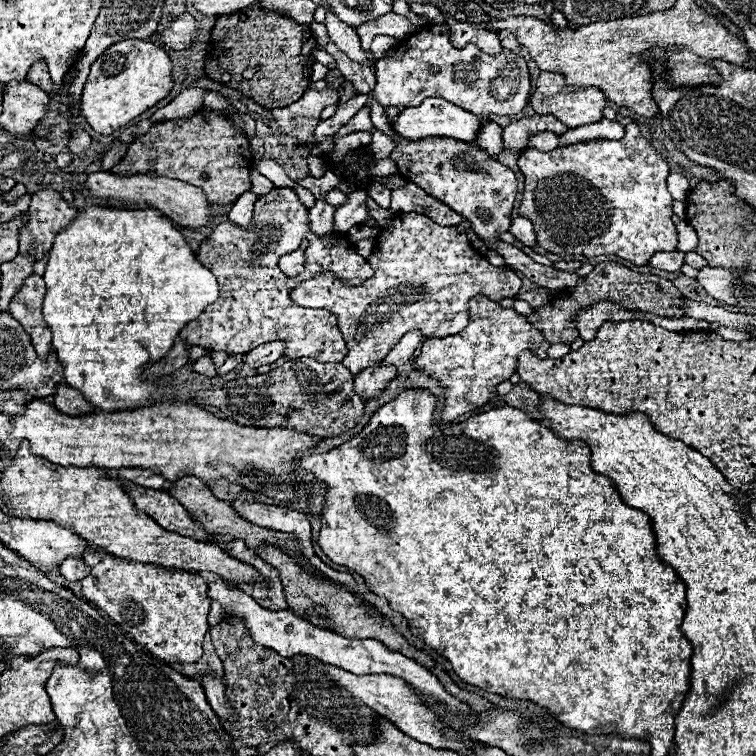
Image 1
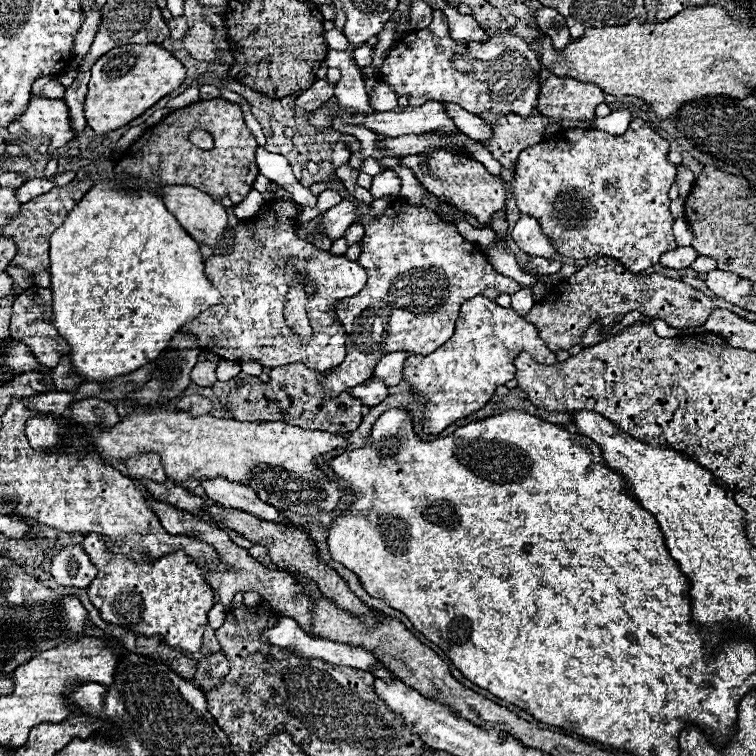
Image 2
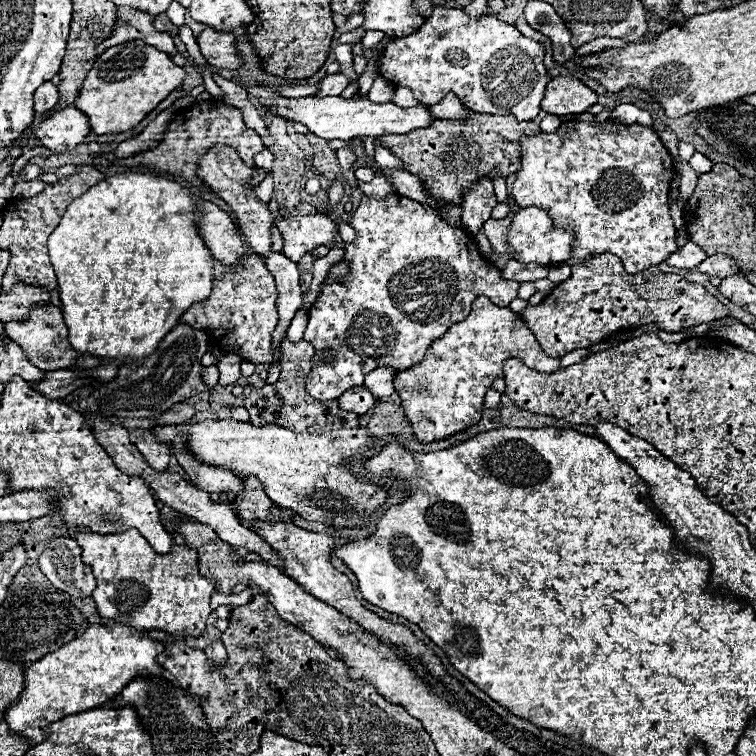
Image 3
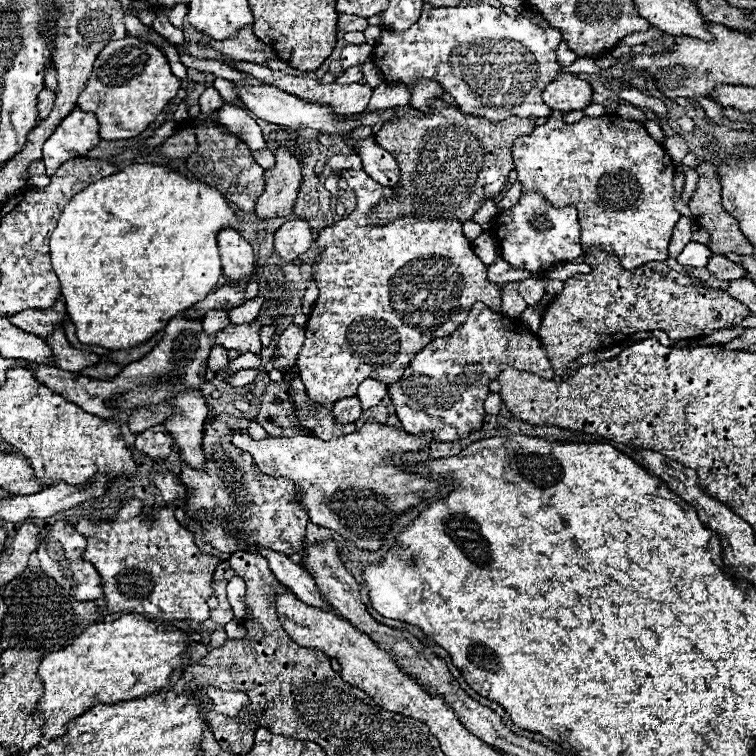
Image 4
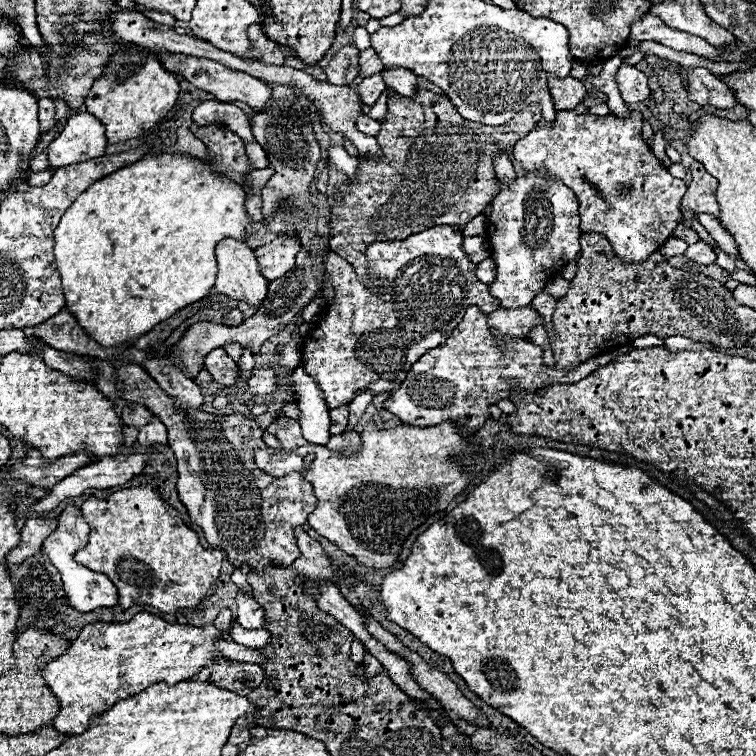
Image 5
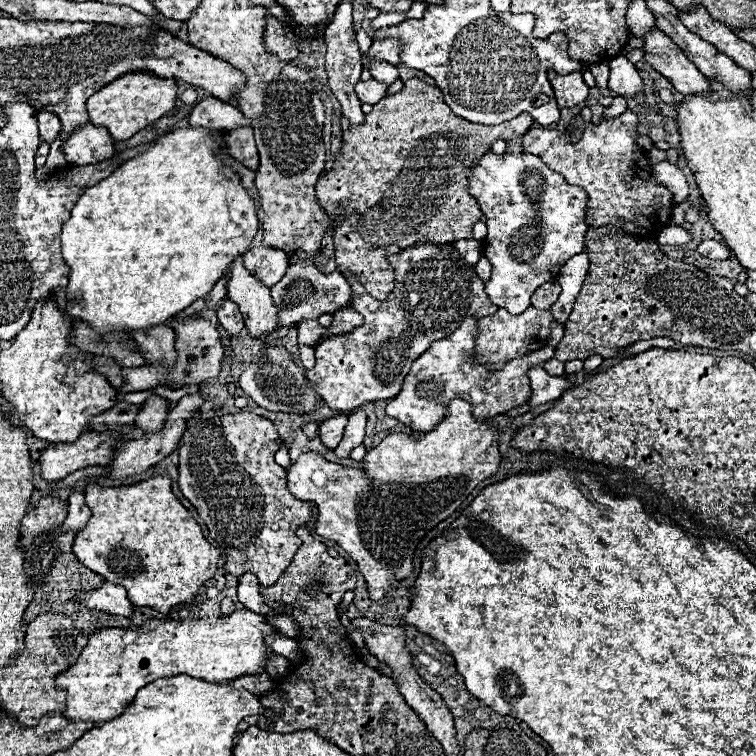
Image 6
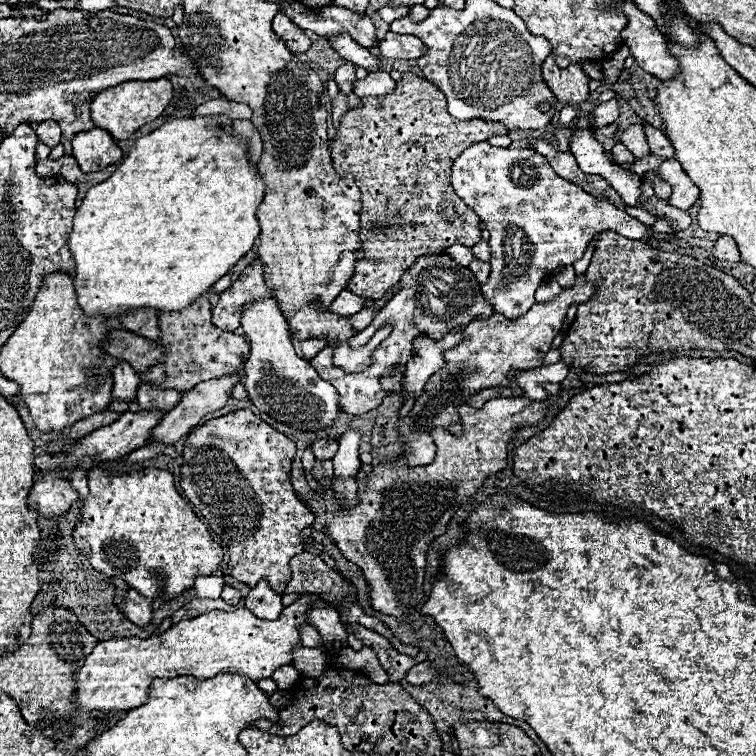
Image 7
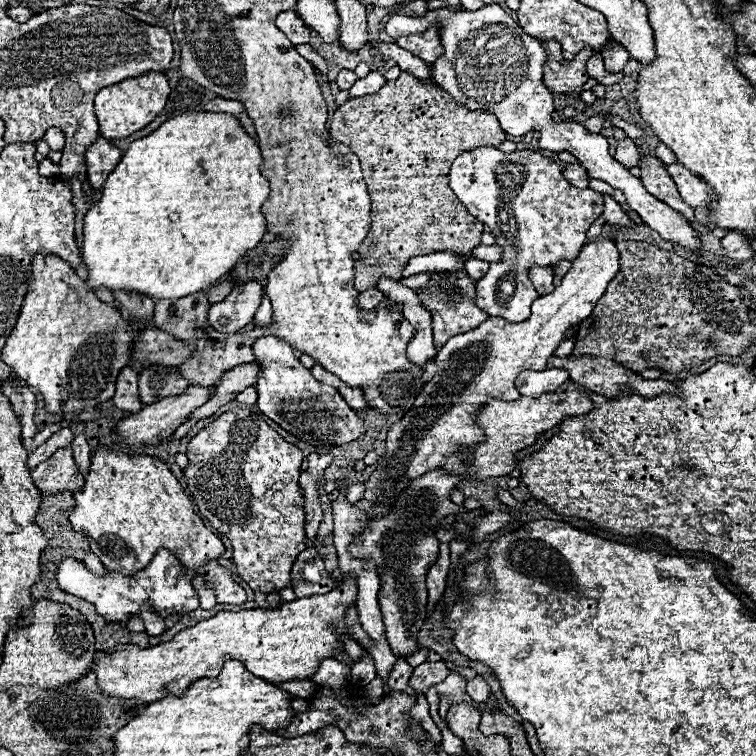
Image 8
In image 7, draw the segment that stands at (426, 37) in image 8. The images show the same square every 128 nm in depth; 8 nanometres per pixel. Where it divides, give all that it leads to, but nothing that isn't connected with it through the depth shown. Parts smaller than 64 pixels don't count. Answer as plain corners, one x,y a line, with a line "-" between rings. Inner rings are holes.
386,32
386,36
378,42
380,56
392,58
392,60
416,60
426,52
424,44
410,34
394,34

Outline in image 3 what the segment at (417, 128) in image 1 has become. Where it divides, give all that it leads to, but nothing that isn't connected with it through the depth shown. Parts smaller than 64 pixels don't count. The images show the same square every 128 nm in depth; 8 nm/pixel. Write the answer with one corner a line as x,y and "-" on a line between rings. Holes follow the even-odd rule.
328,96
328,98
274,98
272,100
272,112
278,116
284,116
292,122
302,122
310,128
316,136
324,140
350,140
356,136
384,136
384,134
406,134
416,128
428,128
436,118
430,114
426,106
414,106
414,108
400,108
396,104
374,104
366,98
340,98
340,96

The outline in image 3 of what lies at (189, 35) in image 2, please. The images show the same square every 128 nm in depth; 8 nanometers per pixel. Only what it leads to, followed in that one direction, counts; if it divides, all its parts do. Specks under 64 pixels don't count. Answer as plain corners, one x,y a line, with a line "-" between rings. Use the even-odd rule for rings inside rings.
204,26
204,30
196,36
198,48
202,56
208,60
210,66
222,70
236,70
240,66
240,58
234,48
234,34
230,32
218,32
210,26

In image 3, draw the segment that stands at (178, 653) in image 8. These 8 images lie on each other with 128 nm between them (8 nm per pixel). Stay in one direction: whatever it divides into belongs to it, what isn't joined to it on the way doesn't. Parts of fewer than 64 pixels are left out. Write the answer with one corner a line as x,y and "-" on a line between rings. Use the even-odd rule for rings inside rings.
94,624
86,628
80,638
44,654
38,662
26,668
24,690
20,692
18,702
8,706
4,714
6,724
12,732
36,744
44,738
42,728
46,724
112,700
134,676
160,676
162,666
156,662
156,656
162,650
162,642
148,638
142,632
134,632
128,624
114,624
110,628

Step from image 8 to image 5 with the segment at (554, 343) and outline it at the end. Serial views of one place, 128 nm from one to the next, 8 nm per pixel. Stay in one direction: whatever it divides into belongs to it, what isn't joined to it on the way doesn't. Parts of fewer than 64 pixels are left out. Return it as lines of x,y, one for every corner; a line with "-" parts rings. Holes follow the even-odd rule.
498,308
490,314
490,328
494,328
496,336
516,336
528,338
530,330
540,322
540,314
534,308
516,308
506,310

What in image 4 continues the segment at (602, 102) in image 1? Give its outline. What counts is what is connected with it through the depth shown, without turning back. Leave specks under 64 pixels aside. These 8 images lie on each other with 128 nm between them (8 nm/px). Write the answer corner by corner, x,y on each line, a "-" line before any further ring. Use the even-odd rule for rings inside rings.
560,74
546,86
542,100
552,110
560,112
584,110
592,104
592,88
588,82
576,78
574,74

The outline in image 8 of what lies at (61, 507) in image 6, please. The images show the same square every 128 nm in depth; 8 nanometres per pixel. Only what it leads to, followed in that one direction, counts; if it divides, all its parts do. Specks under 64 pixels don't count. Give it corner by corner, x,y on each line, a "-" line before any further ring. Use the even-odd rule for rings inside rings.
62,448
54,452
46,462
38,464
30,472
34,484
46,492
46,494
58,494
58,492
78,492
84,486
84,478
80,476
70,448

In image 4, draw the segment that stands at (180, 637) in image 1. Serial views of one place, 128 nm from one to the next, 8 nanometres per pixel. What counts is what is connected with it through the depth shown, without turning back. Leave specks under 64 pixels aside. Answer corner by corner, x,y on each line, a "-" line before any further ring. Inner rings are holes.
126,500
114,520
96,522
96,520
80,520
76,524
76,530
86,536
86,550
84,560
92,562
102,578
102,590
106,608
110,612
124,612
142,608
144,616
154,622
170,622
170,620
194,620
204,622
210,616
210,608
206,600
214,594
212,588
212,574
216,566
220,564
220,558
204,554
194,544
194,534
182,528
172,510
162,508
154,512
152,516
142,514
142,502
140,500

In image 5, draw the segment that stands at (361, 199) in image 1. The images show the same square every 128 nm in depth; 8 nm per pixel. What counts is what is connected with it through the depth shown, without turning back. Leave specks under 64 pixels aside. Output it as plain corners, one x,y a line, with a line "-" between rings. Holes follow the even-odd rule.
278,236
270,244
264,244
254,250
260,272
264,274
266,280
276,280
282,278
290,268
294,266
294,258
300,252
302,242
298,236

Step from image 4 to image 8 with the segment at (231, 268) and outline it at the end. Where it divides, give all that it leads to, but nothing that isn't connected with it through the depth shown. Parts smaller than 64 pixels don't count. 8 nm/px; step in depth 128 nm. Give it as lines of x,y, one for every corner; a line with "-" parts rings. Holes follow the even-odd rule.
264,298
264,302
260,304
254,316
254,326
260,326
260,324
272,324
272,304
268,298
-
266,334
254,342
252,350
256,356
254,362
260,366
258,380
254,384
258,392
258,406
270,420
274,420
300,440
316,446
346,444
350,440
356,440
364,432
364,422
342,400
340,392
336,388
330,388
328,384
314,380
310,368
302,366
288,342
280,340
274,334

